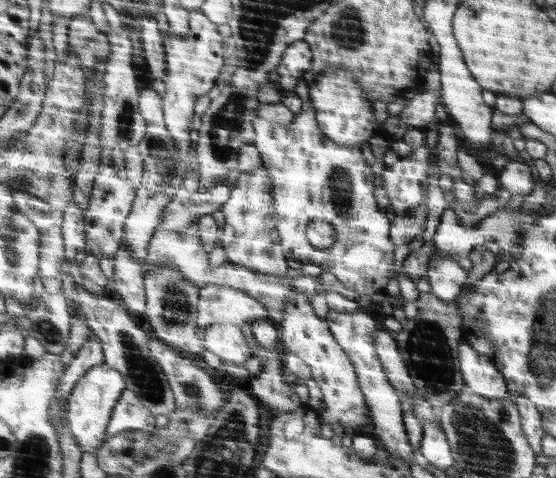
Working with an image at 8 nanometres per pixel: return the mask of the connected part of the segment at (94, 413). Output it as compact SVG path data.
M104 364L90 369L78 382L74 395L70 397L69 418L72 431L81 443L83 451L100 451L106 443L115 408L127 391L127 378L118 368Z

